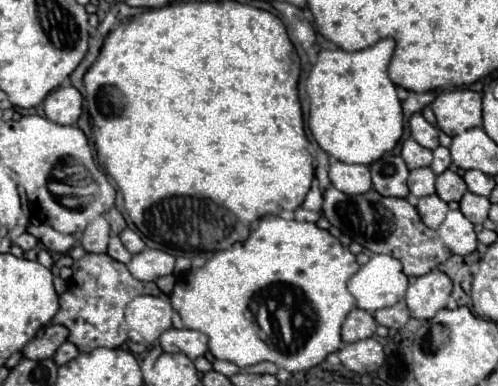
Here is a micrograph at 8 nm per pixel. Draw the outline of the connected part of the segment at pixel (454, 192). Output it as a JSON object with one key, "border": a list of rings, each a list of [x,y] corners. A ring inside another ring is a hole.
{"border":[[[450,169],[444,171],[444,173],[440,173],[440,175],[436,177],[436,195],[438,195],[440,199],[444,199],[446,203],[450,203],[450,201],[460,201],[466,191],[468,191],[468,187],[466,187],[464,179],[462,179],[458,173],[450,171]]]}

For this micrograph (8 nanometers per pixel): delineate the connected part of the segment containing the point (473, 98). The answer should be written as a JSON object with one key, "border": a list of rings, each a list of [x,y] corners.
{"border":[[[450,89],[440,93],[432,103],[432,111],[436,113],[440,131],[450,137],[482,127],[482,101],[480,95],[470,89]]]}

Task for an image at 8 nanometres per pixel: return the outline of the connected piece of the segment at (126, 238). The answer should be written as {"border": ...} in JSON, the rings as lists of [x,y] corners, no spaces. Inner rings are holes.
{"border":[[[126,227],[118,237],[120,237],[120,241],[126,245],[126,249],[128,249],[130,253],[140,253],[140,251],[146,249],[144,241],[142,241],[130,227]]]}

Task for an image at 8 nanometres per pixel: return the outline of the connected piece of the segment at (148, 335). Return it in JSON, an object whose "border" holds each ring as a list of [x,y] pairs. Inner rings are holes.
{"border":[[[140,295],[126,309],[126,323],[130,329],[136,329],[148,345],[158,343],[160,335],[172,329],[174,309],[168,297]]]}

